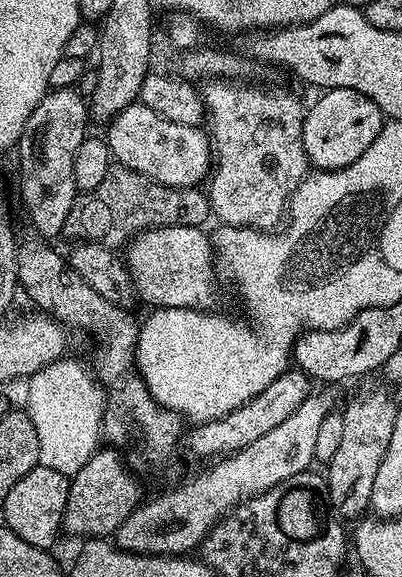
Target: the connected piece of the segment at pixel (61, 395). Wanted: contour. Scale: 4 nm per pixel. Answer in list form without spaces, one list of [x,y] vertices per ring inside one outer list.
[[[69,359],[51,362],[28,377],[25,400],[31,422],[35,422],[35,434],[39,434],[40,467],[59,470],[59,474],[72,478],[98,451],[105,396],[87,368],[85,373],[79,361]]]

